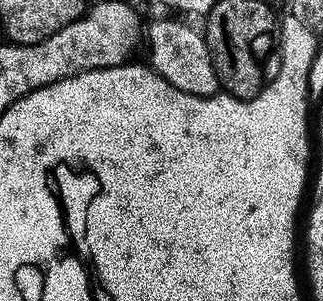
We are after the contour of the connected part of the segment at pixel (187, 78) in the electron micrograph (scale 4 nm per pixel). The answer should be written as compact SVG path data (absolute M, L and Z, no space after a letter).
M159 21L149 29L149 53L152 70L187 96L211 99L220 94L222 80L217 77L210 42L204 34L202 37L199 32L179 21Z

